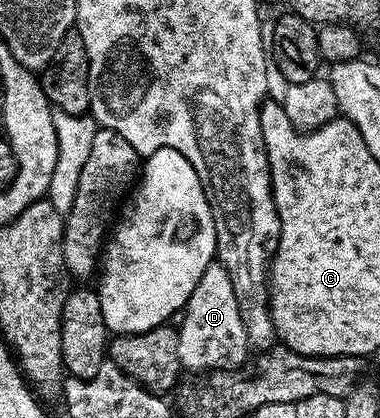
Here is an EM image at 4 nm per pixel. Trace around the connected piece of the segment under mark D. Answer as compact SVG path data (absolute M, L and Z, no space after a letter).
M213 263L206 267L183 310L185 319L178 328L178 359L187 372L188 369L192 372L189 374L235 369L249 360L250 346L238 307L238 295L234 295L234 283L224 265Z

